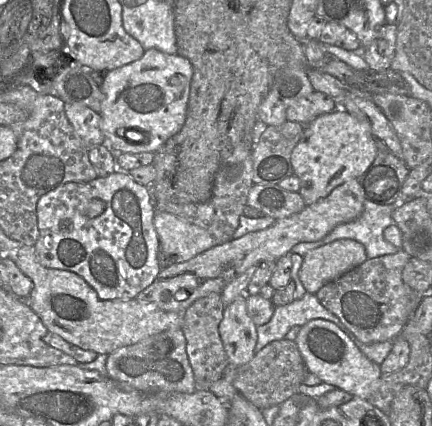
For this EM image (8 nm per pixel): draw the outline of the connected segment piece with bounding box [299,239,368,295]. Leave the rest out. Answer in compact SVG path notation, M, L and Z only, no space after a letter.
M340 239L307 252L299 270L300 280L308 293L316 294L321 287L367 260L364 245L352 239Z

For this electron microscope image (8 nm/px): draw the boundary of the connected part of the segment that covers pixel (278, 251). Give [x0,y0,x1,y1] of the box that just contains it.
[136,178,365,314]

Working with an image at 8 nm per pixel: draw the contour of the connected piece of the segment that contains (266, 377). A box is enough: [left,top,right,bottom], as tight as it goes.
[223,338,308,410]

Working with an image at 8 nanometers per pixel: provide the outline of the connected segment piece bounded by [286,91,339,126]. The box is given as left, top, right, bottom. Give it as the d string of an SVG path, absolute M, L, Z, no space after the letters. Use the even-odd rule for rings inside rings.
M313 91L297 100L286 110L287 119L307 125L317 117L333 112L339 105L328 95Z

